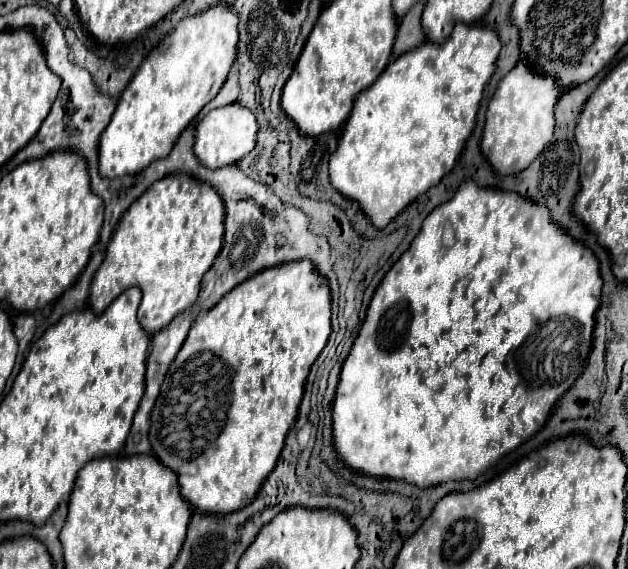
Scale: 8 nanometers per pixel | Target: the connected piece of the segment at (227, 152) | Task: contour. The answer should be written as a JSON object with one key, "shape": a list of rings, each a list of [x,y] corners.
{"shape":[[[239,104],[221,106],[221,108],[211,110],[203,120],[199,120],[195,128],[195,156],[207,168],[229,166],[241,160],[243,156],[247,156],[255,148],[255,140],[257,140],[255,116]]]}

